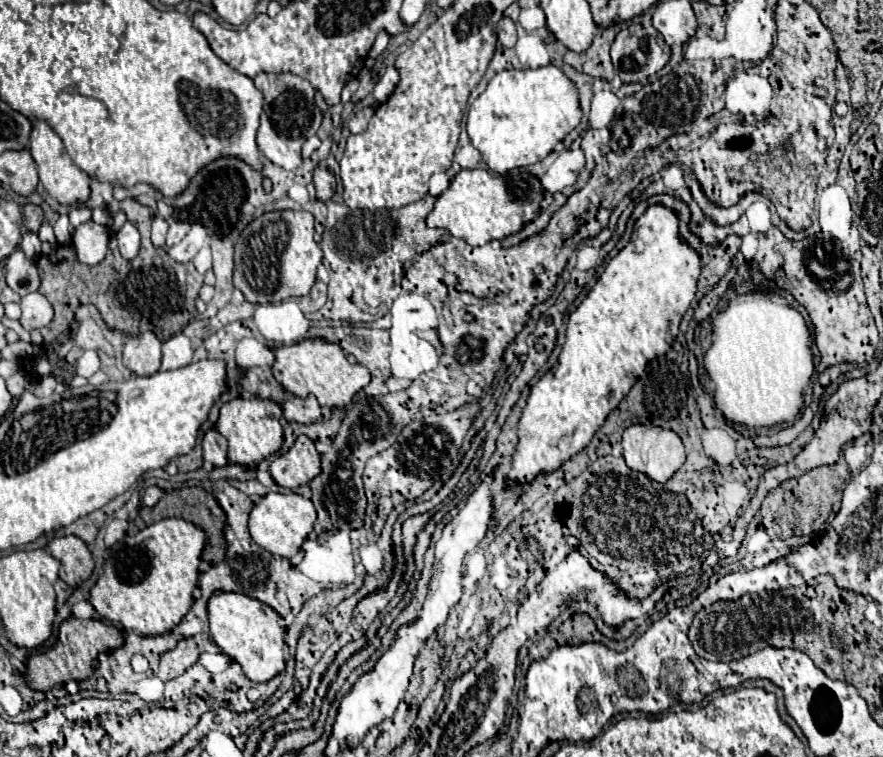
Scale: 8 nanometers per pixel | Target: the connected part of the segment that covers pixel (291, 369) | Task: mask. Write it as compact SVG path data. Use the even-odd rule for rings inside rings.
M322 338L274 348L274 356L276 356L276 362L272 368L274 378L286 388L286 392L300 398L314 394L320 406L326 406L326 408L344 408L354 398L356 392L360 392L364 386L370 384L370 378L372 378L366 366L348 362L346 354L342 352L338 344L330 344Z

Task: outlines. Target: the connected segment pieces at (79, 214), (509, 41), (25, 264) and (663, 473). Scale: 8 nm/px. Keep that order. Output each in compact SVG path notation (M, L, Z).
M74 206L68 216L70 216L70 224L82 224L92 218L92 212L86 206Z
M504 16L504 18L498 22L496 34L498 34L498 40L500 40L500 44L502 44L504 48L512 48L512 46L516 44L516 24L514 24L508 16Z
M22 250L12 252L6 260L6 282L20 296L26 296L28 292L38 290L40 278L38 278L36 262L26 258Z
M628 426L624 430L624 438L622 438L622 448L624 448L624 460L628 464L628 468L646 474L650 480L656 482L668 482L674 472L684 464L684 444L678 438L678 434L674 434L672 430L662 430L658 426Z

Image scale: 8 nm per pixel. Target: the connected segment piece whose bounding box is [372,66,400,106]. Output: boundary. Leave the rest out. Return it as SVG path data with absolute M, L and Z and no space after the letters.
M388 66L386 72L384 72L384 74L380 76L380 80L376 82L374 92L372 92L376 106L378 106L378 104L384 104L384 102L390 98L390 94L394 92L398 80L400 80L400 74L398 74L396 66Z

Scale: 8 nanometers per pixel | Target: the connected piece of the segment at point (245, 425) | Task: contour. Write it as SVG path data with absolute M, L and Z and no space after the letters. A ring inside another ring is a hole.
M236 398L230 404L224 404L220 408L216 430L228 440L228 460L232 464L256 468L262 460L276 454L284 442L280 418L282 418L282 408L270 400Z

